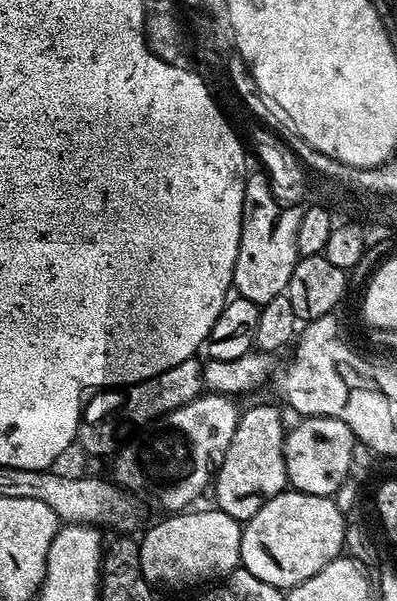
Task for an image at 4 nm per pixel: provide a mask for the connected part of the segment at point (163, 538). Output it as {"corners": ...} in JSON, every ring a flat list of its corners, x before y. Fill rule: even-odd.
{"corners":[[217,509,182,511,165,516,139,540,141,571,151,584,194,583,232,573,241,562,242,527,239,520]]}

